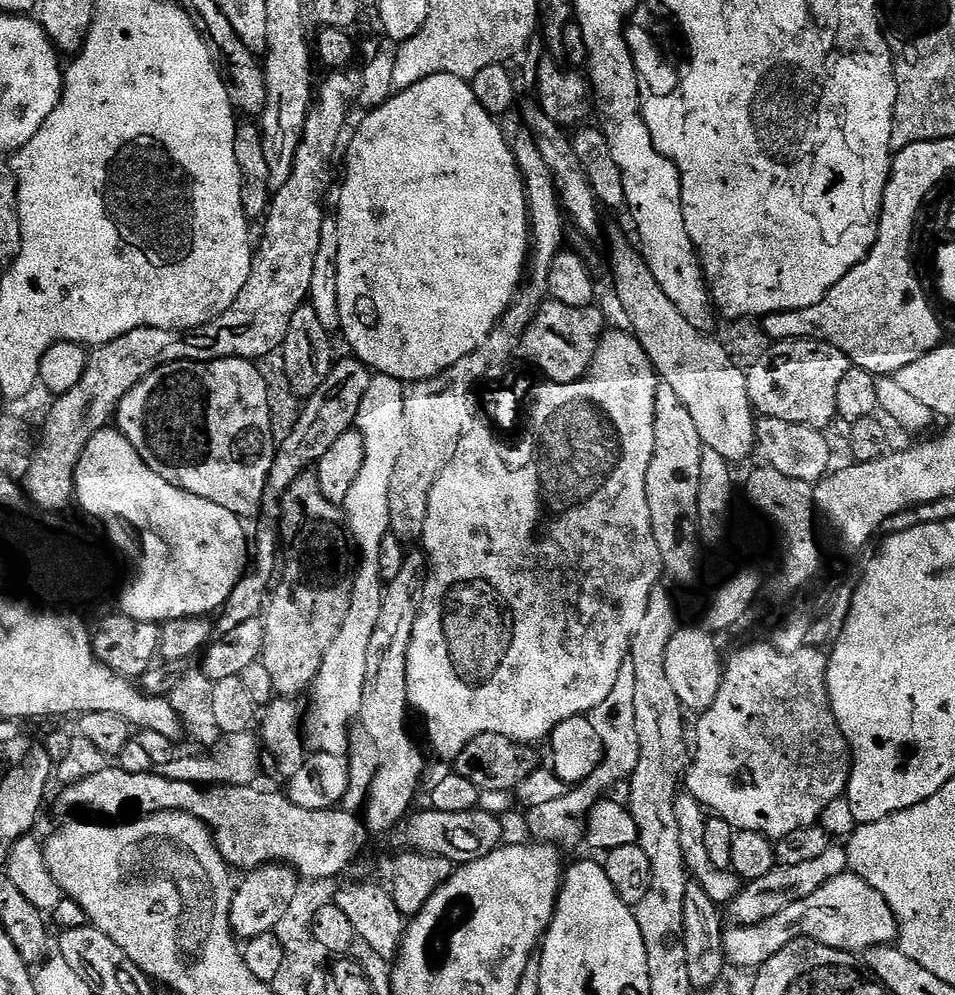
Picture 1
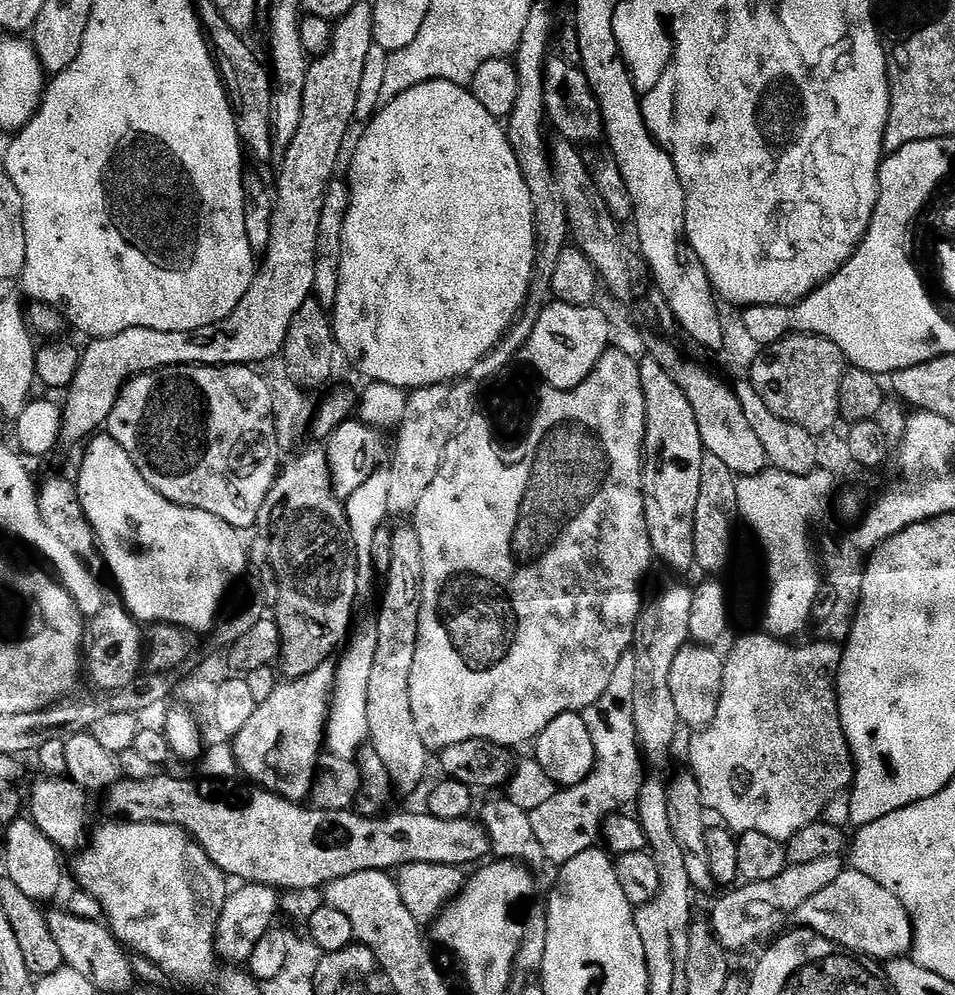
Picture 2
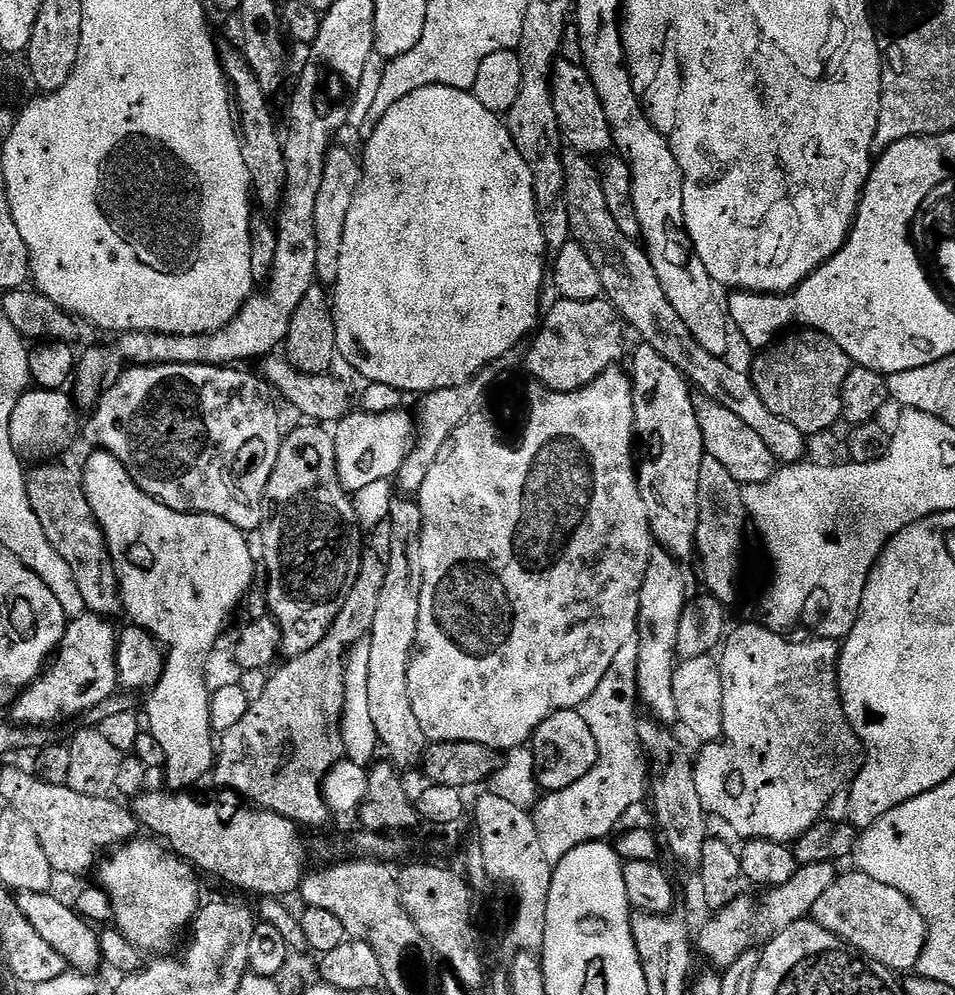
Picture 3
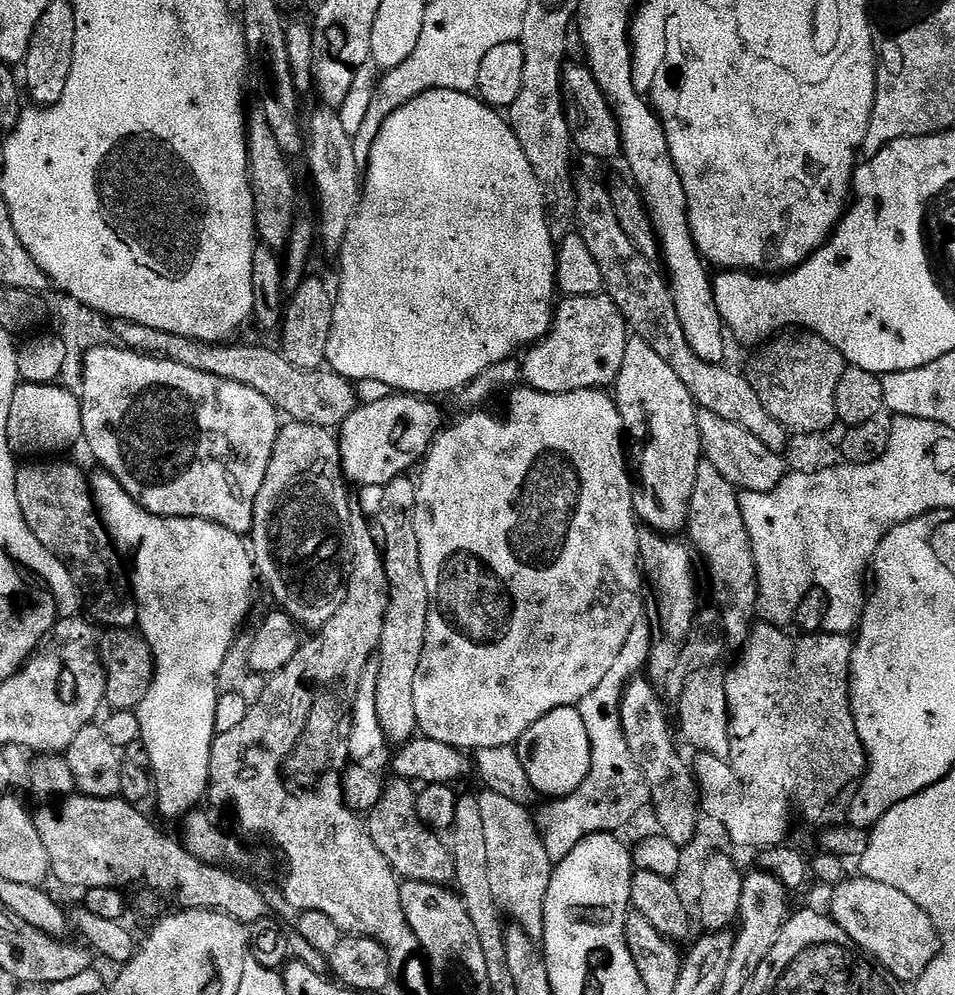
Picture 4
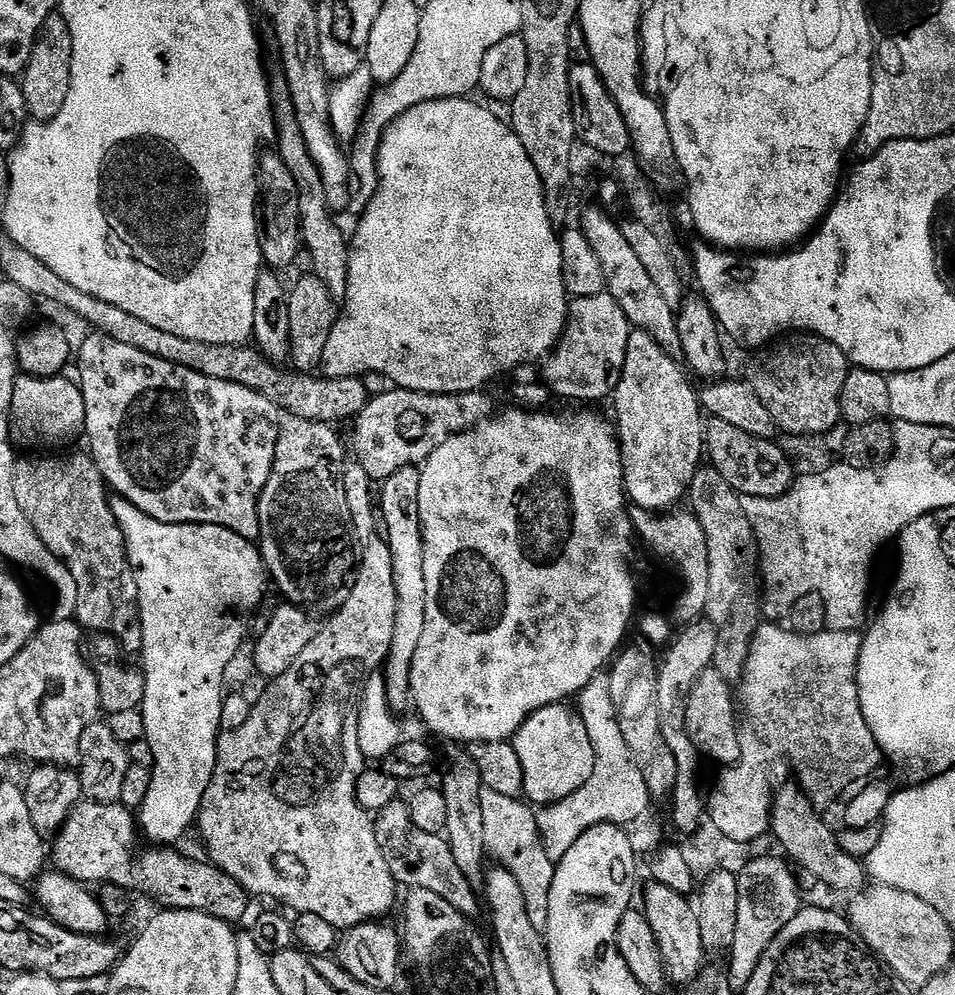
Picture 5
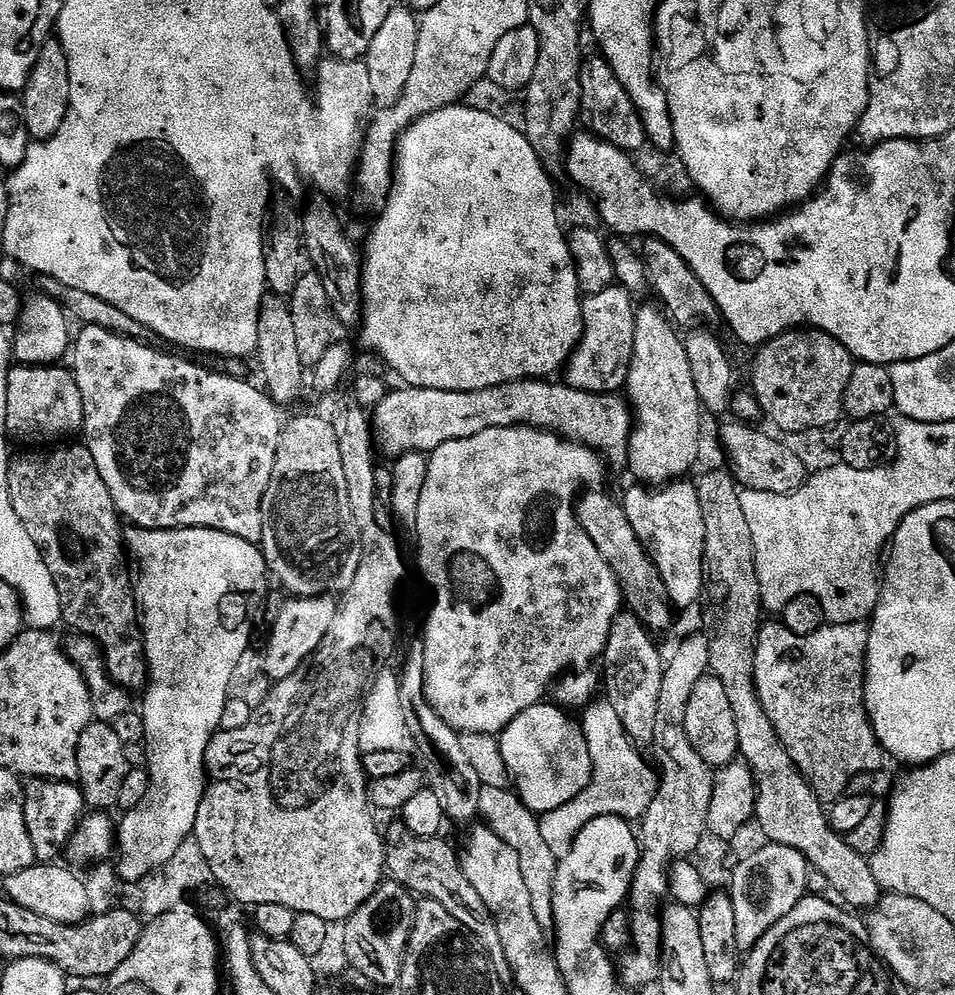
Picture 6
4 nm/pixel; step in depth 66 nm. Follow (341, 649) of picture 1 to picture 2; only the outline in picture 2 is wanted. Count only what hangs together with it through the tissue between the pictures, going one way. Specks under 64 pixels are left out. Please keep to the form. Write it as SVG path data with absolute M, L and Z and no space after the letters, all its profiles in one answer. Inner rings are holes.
M371 619L359 624L360 621L343 649L344 657L336 664L336 701L332 705L330 716L335 723L337 720L338 723L345 724L345 728L333 727L326 736L327 751L332 751L336 755L335 759L340 762L355 761L361 748L369 743L366 698L370 694L370 670L374 667L374 653L378 650L378 630Z

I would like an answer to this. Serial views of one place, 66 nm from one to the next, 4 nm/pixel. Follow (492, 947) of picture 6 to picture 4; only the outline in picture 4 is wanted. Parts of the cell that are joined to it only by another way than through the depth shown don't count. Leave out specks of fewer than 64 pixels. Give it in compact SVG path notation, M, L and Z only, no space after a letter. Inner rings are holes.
M392 776L385 783L384 793L378 802L366 813L366 827L374 846L390 862L401 881L417 880L431 884L451 885L455 881L454 862L447 843L418 818L416 805L417 789L413 781L403 780L401 776Z

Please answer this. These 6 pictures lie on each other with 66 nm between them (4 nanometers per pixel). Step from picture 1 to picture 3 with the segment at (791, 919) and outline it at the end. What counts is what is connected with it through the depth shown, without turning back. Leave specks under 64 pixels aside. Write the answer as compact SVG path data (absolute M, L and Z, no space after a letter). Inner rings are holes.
M849 870L845 876L844 873L837 875L834 886L830 886L830 890L826 890L826 894L822 894L818 902L814 902L810 916L817 924L830 930L830 934L842 938L860 955L868 957L869 960L877 960L879 964L897 974L908 974L915 969L928 937L928 927L922 914L918 914L906 894L894 890L894 886L886 886L886 882L874 882L874 878L855 870Z

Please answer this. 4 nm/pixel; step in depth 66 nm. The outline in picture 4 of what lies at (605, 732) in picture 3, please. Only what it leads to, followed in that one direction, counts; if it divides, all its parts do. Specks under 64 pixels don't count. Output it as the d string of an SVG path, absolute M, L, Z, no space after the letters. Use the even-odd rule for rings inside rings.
M641 618L634 622L630 638L626 638L622 651L618 658L614 658L610 670L606 670L602 682L598 682L598 686L594 686L594 690L590 690L590 694L586 694L586 698L582 698L578 705L592 747L592 769L586 782L582 782L574 794L549 799L545 803L548 805L540 813L535 813L536 829L540 832L542 846L546 846L546 854L550 854L553 865L560 864L562 858L566 858L566 854L570 854L570 850L574 850L574 846L578 846L578 842L590 834L619 833L619 828L626 827L643 808L649 807L650 797L644 771L630 750L620 721L620 707L628 681L639 673L636 672L639 668L641 671L647 665L650 656L654 624L649 620Z

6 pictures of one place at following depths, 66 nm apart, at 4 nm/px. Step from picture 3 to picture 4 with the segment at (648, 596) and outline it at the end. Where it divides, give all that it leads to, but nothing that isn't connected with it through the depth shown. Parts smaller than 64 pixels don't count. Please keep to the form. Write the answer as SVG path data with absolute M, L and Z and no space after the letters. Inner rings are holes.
M644 530L640 533L640 563L643 575L650 585L650 592L652 588L653 594L656 595L655 619L658 621L658 635L652 642L646 676L657 686L667 685L670 674L675 672L676 663L680 660L680 650L692 632L692 623L696 620L698 611L696 576L692 573L693 549L687 543L684 545L676 539L680 538L673 538L655 530Z

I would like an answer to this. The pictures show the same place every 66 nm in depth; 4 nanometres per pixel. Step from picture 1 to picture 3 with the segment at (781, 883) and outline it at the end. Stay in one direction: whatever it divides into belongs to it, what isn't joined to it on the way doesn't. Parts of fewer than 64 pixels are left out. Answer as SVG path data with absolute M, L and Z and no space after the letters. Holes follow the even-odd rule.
M814 862L801 864L796 873L788 882L782 885L769 887L764 897L756 901L748 894L742 894L730 906L713 911L712 917L700 928L700 933L695 933L694 948L697 953L704 955L708 964L713 964L716 970L723 970L734 966L742 954L773 940L786 926L794 926L794 922L805 919L813 910L814 902L834 886L838 875L835 863Z

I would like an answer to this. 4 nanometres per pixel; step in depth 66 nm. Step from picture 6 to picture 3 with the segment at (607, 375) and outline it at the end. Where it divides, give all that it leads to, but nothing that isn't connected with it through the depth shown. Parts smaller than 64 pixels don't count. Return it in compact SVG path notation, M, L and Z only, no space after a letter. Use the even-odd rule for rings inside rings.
M560 298L557 301L549 312L547 309L543 313L527 345L526 372L533 380L541 380L552 392L576 392L617 363L616 359L624 352L626 324L607 299L578 302Z

